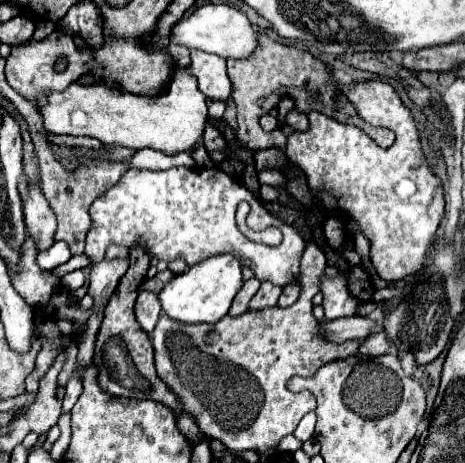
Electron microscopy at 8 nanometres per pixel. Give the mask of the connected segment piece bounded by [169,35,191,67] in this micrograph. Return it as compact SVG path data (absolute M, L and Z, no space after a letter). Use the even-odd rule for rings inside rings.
M170 35L169 51L175 63L180 67L187 67L191 63L190 52L184 46L174 43L172 35Z

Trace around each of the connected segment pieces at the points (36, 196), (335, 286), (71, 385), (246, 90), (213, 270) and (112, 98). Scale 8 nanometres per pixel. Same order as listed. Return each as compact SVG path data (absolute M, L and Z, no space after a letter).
M28 186L24 194L24 218L26 228L32 240L36 242L36 248L48 250L54 244L54 232L56 232L56 216L50 210L46 198L42 196L38 186Z
M342 274L334 278L322 276L322 294L324 294L322 306L326 310L326 320L336 320L342 316L356 314L360 302L348 294L346 278Z
M78 370L78 372L68 380L62 410L64 410L64 412L70 412L70 410L72 410L72 406L76 404L76 400L80 398L80 394L82 394L82 370Z
M266 34L258 36L258 46L256 50L242 60L228 60L228 78L232 82L232 98L238 108L238 128L236 128L236 140L242 148L248 150L260 150L260 124L258 118L262 114L268 114L274 106L278 106L280 98L290 96L296 102L296 110L300 112L310 112L310 110L324 110L326 116L336 118L342 124L354 124L360 126L380 148L388 148L394 144L394 134L392 130L386 128L374 128L366 124L356 110L352 110L352 104L348 106L342 102L344 94L336 88L336 82L330 78L326 72L326 66L314 58L312 54L286 46L280 42L270 40Z
M222 254L212 256L198 266L192 266L188 272L172 278L158 295L162 312L182 324L216 324L220 318L226 316L236 292L242 286L242 266L240 260Z
M180 68L170 82L170 90L156 98L100 84L82 86L72 82L62 92L46 92L46 102L38 106L38 112L44 120L44 128L52 134L90 136L102 144L120 144L136 150L148 146L166 154L190 152L202 138L204 124L208 122L206 98L200 94L196 78L188 74L188 68Z

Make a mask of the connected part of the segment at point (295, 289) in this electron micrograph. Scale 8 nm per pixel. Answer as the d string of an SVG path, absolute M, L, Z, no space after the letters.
M292 282L292 284L284 286L284 288L282 288L282 296L280 296L280 300L278 300L278 306L280 306L280 308L292 306L292 304L298 300L298 294L300 294L300 284Z

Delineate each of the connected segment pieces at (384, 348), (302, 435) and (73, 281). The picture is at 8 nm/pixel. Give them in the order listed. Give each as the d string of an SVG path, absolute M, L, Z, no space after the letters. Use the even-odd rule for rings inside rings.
M376 332L376 334L370 334L366 340L360 342L360 354L364 356L380 356L380 354L386 354L390 350L390 342L386 338L384 332Z
M308 412L308 414L300 420L298 428L294 430L294 436L296 436L300 442L310 440L310 438L314 436L314 424L316 424L316 414L314 414L314 412Z
M81 269L74 270L67 275L65 275L62 279L62 287L69 291L74 291L80 287L82 287L86 281L86 277Z

